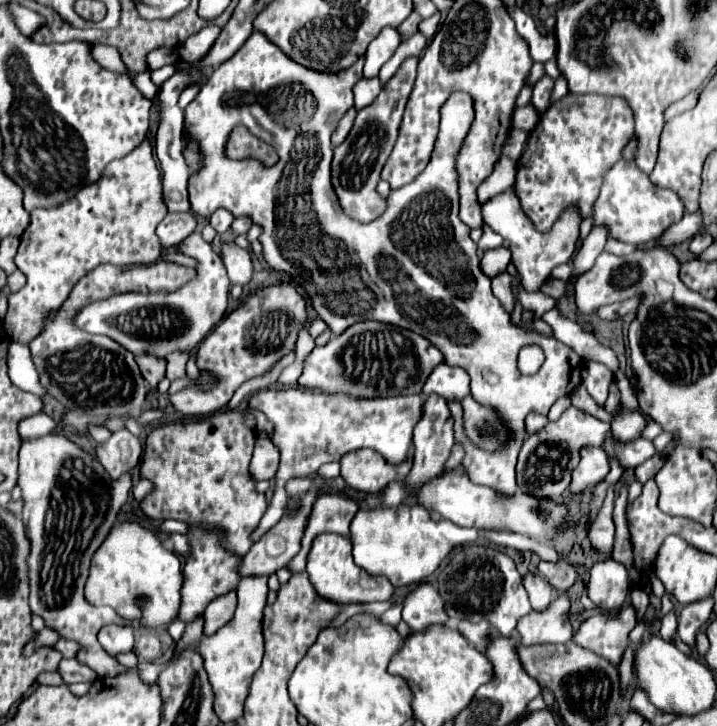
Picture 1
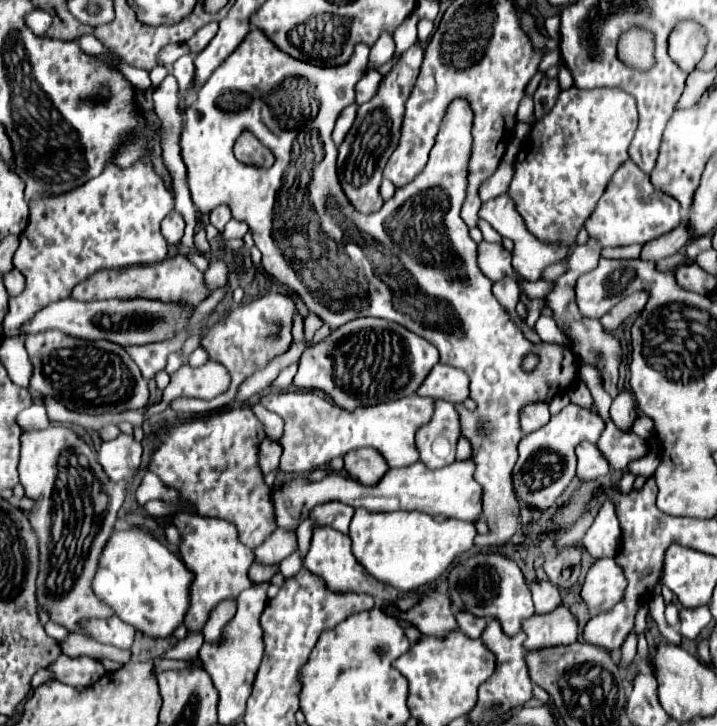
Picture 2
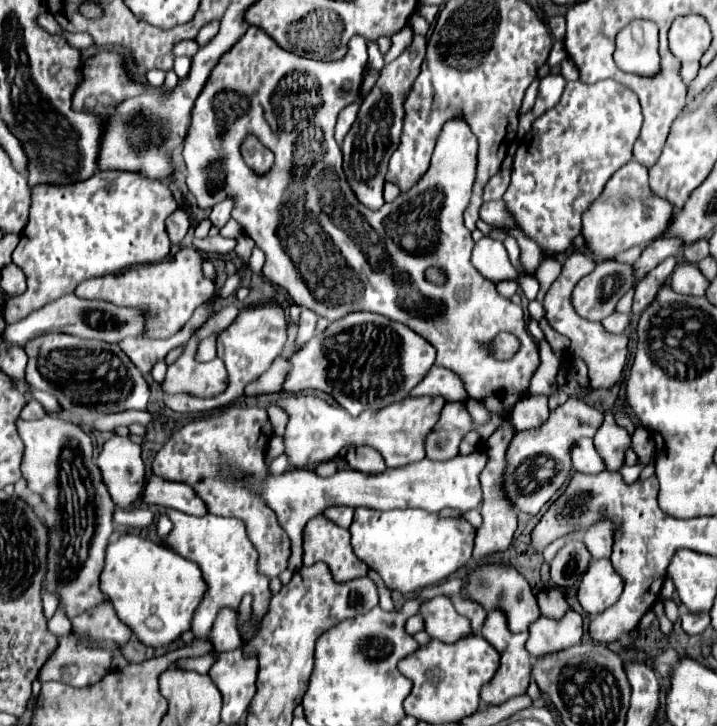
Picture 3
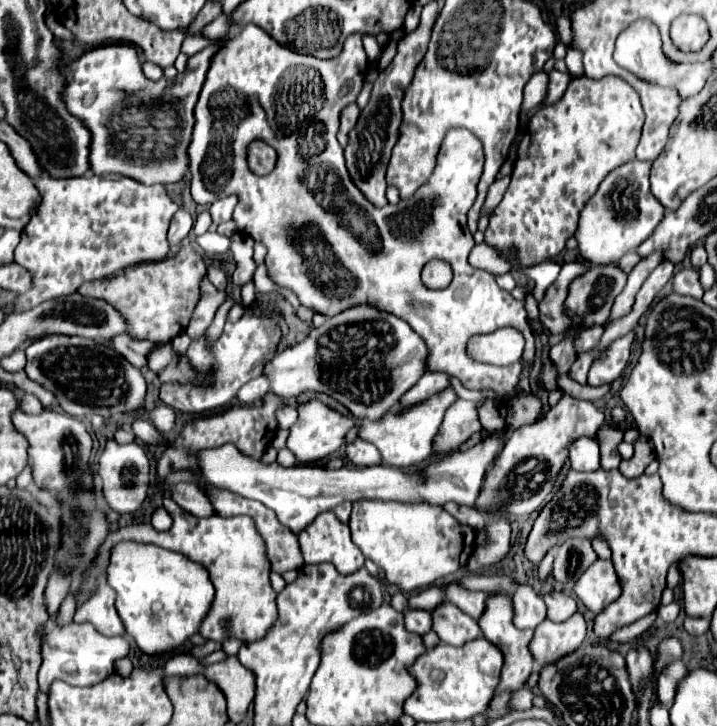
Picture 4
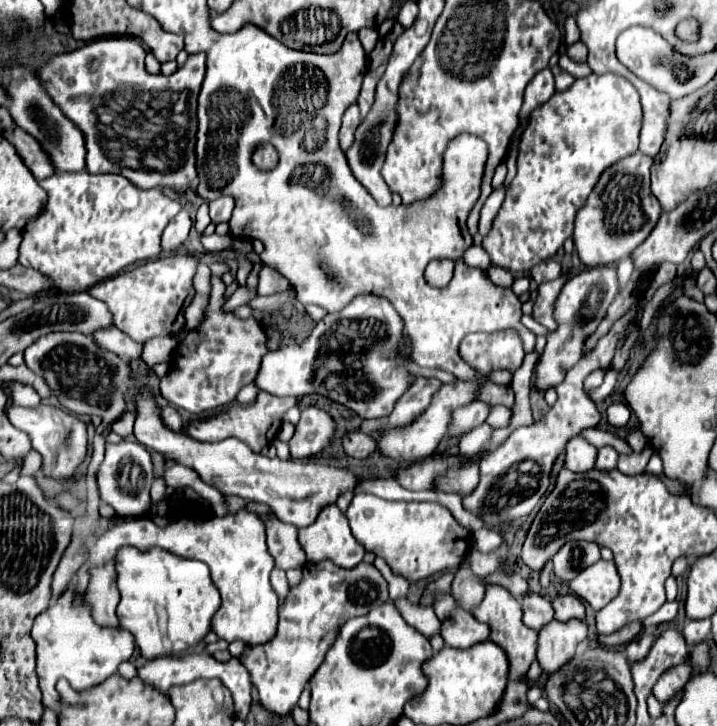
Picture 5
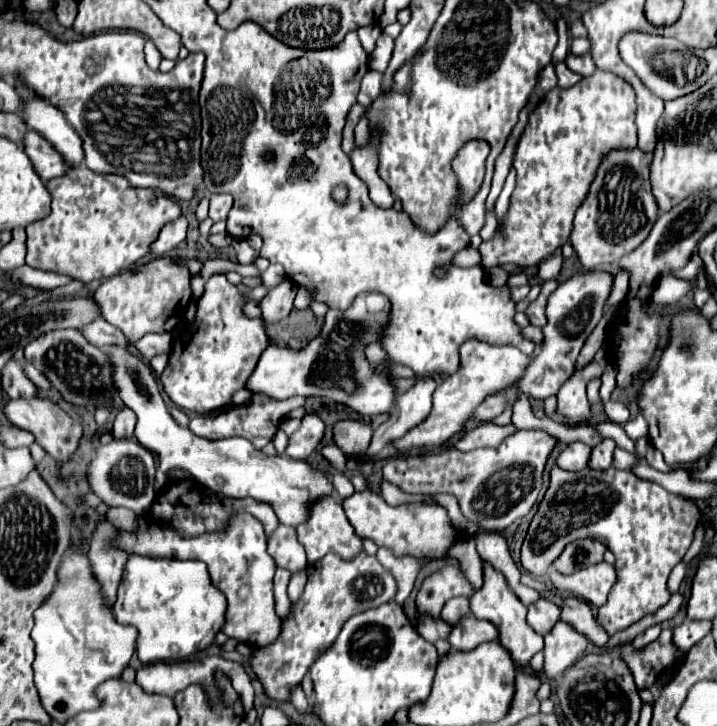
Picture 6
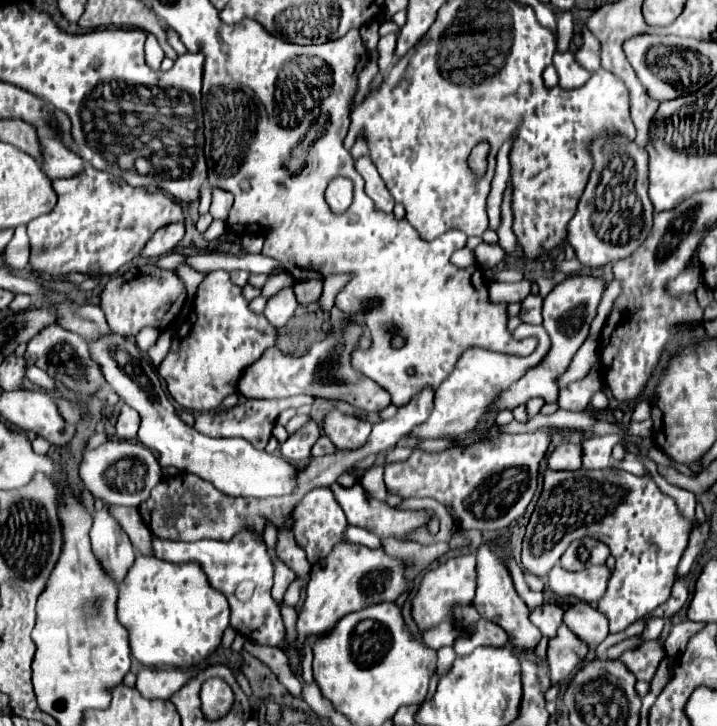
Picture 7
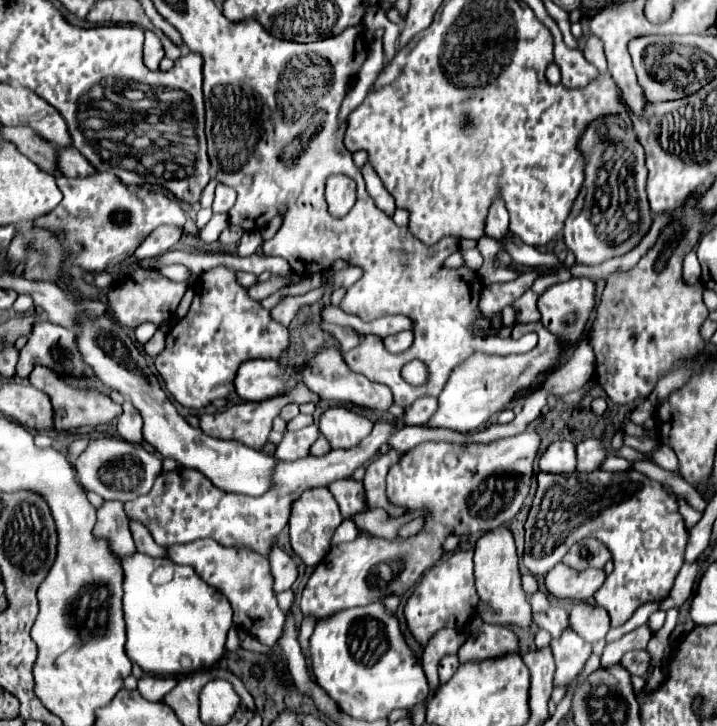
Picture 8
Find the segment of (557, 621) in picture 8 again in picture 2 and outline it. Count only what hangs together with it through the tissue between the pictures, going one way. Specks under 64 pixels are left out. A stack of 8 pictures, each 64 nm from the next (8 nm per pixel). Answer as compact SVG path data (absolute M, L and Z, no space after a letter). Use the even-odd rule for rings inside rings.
M478 554L452 568L448 576L448 596L452 600L454 612L468 610L476 616L484 616L486 620L498 618L498 622L502 622L502 630L506 630L510 636L518 634L522 630L522 620L534 614L530 588L520 568L502 554Z

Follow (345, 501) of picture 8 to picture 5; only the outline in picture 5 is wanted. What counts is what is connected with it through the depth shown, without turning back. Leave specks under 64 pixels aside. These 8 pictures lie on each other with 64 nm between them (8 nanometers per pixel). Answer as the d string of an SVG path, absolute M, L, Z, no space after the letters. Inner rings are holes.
M354 494L348 510L346 510L352 534L358 538L358 542L364 544L366 550L374 552L376 556L382 556L394 572L402 574L410 582L430 578L434 574L442 574L446 570L456 570L462 562L462 556L470 550L472 534L462 528L454 516L436 502L388 502L374 494Z

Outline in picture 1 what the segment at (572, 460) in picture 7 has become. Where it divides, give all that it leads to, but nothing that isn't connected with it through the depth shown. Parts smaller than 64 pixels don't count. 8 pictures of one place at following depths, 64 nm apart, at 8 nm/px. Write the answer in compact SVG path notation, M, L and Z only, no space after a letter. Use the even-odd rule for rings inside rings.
M584 446L580 450L580 464L574 468L574 474L572 474L570 492L574 496L580 496L580 492L590 490L594 484L604 480L608 472L610 472L610 460L606 450Z

